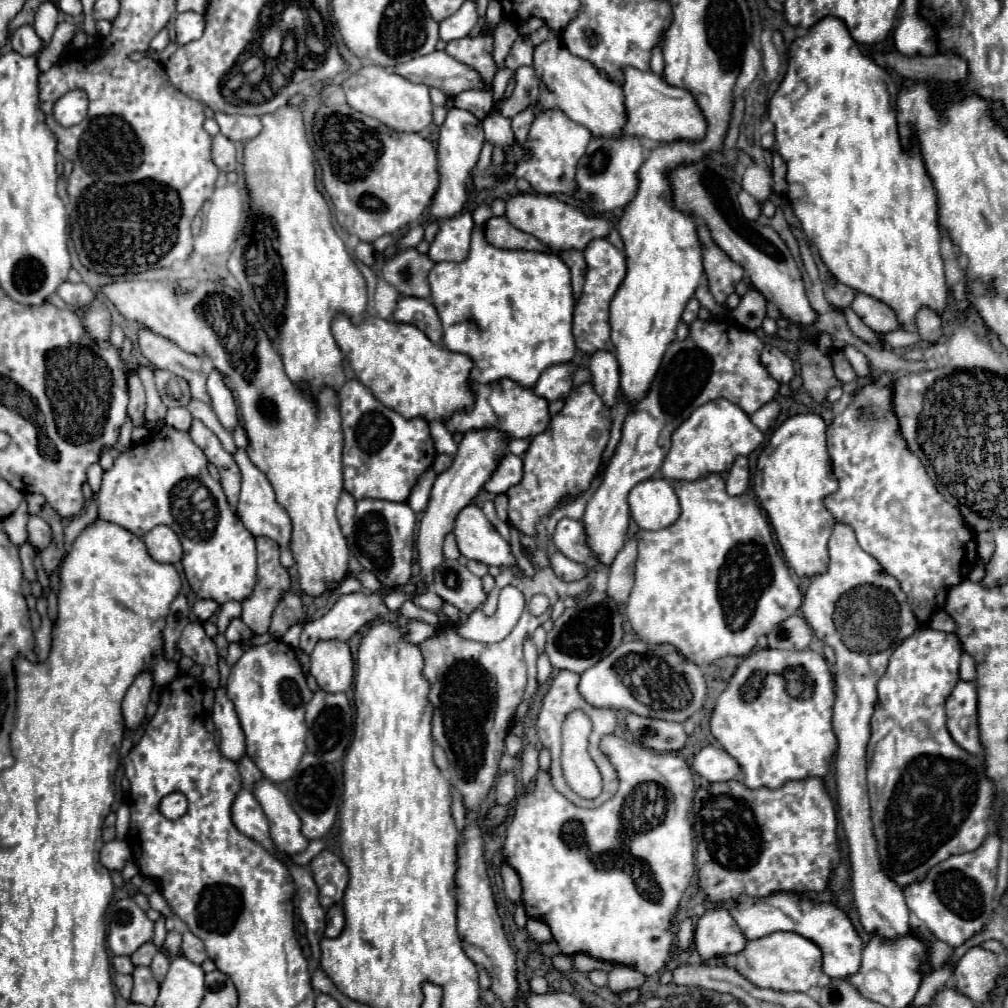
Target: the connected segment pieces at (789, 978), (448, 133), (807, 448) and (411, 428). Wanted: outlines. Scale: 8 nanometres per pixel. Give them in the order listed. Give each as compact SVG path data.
M783 931L771 933L767 937L759 937L755 941L747 941L743 953L717 957L717 963L739 971L755 987L777 989L777 991L785 991L785 993L789 993L789 991L803 993L809 987L813 987L819 981L819 977L823 975L821 949L813 941L809 941L797 933L783 933Z
M453 107L447 111L447 117L443 125L439 127L439 141L437 141L437 155L439 155L439 173L441 173L441 185L439 191L433 197L431 215L433 219L445 219L455 217L461 213L465 203L465 181L475 167L481 147L485 143L483 137L483 123L469 111Z
M817 413L789 417L771 433L769 443L759 453L753 477L753 491L767 511L783 557L799 577L819 575L829 563L827 541L835 519L823 501L837 489L837 479L827 453L825 429L827 425Z
M357 379L347 381L339 391L345 449L343 475L345 491L359 499L407 501L419 475L435 461L435 447L429 435L429 423L421 417L405 419L379 403L373 393Z

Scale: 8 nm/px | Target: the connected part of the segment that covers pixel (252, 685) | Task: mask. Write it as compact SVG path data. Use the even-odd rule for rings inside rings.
M273 639L265 645L245 649L241 659L233 665L233 669L229 673L227 697L233 701L241 729L245 733L247 755L251 757L251 761L255 761L255 765L259 765L259 771L271 783L281 783L281 781L291 779L295 775L295 769L297 769L303 753L307 751L307 747L305 747L305 733L307 733L305 707L311 701L311 695L313 693L309 691L309 687L305 683L305 675L297 661L295 649L287 643L283 643L281 639Z

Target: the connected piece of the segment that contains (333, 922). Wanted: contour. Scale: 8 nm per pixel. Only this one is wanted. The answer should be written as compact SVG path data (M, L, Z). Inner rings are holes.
M335 903L327 909L327 919L325 919L327 927L325 927L325 937L337 937L343 931L345 925L345 917L343 917L343 905Z

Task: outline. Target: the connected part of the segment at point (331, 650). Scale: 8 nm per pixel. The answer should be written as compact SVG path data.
M319 641L311 653L311 675L323 691L347 691L353 683L353 667L353 655L345 641Z

